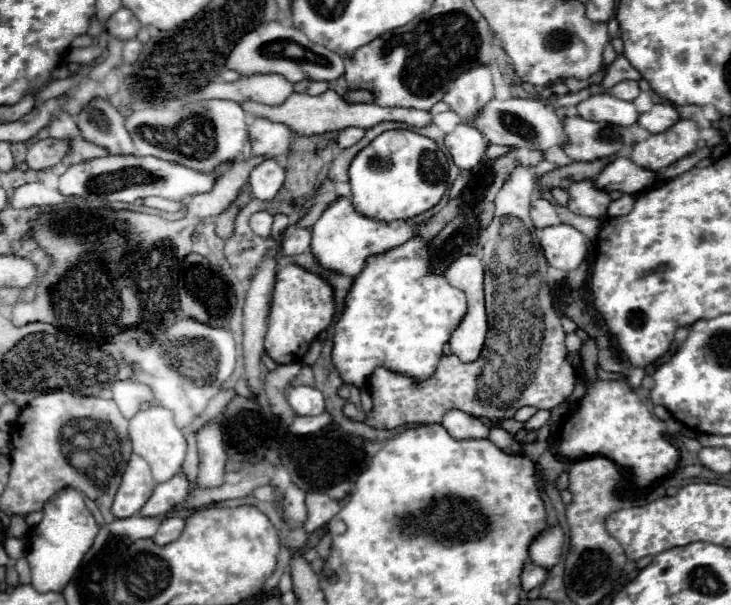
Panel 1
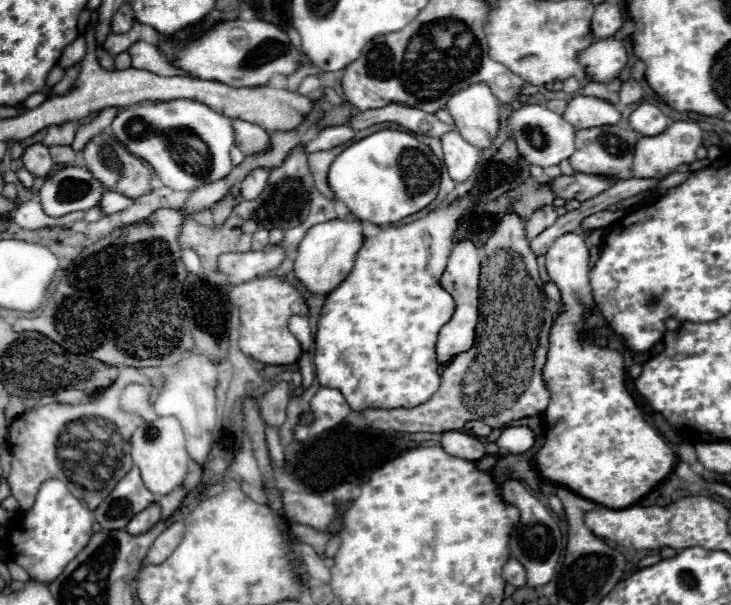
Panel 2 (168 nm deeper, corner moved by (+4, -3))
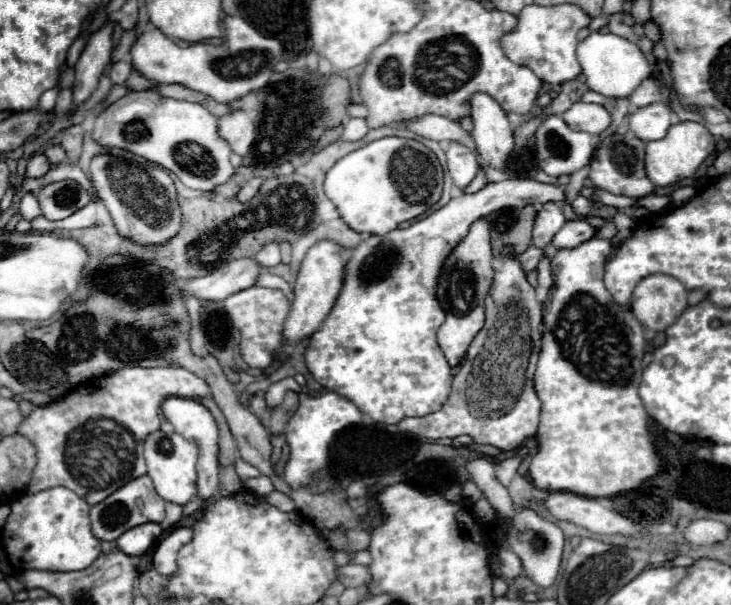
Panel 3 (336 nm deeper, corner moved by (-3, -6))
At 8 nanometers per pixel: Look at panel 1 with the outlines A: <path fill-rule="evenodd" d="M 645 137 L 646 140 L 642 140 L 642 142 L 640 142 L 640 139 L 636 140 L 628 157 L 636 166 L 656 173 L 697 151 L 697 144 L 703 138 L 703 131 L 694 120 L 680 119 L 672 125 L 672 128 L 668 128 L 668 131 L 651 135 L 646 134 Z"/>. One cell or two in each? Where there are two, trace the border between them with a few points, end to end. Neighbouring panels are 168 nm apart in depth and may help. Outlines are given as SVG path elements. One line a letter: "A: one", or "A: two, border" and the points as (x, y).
A: one

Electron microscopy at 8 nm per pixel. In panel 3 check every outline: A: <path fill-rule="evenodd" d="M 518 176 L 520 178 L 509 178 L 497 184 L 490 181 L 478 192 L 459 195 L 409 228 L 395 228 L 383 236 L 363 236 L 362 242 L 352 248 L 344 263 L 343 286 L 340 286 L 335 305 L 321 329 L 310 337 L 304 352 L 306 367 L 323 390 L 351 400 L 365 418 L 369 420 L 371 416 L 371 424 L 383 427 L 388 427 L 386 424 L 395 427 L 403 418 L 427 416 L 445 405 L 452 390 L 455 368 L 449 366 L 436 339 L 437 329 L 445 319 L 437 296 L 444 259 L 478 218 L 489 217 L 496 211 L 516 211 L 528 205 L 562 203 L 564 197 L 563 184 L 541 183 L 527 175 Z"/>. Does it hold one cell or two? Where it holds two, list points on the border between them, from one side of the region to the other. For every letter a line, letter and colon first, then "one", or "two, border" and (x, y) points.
A: one

